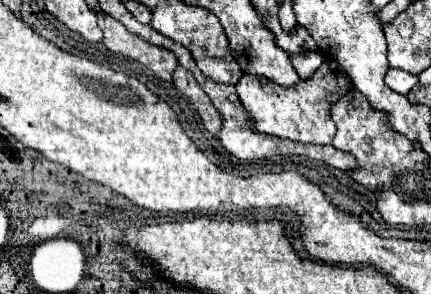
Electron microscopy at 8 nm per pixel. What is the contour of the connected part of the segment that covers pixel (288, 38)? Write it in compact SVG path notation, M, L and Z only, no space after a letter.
M264 21L264 25L276 35L276 43L288 51L288 53L298 53L300 49L308 49L308 51L318 51L316 43L312 41L312 37L308 35L306 29L302 29L300 25L296 27L296 33L284 33L280 29L280 23L278 21Z

